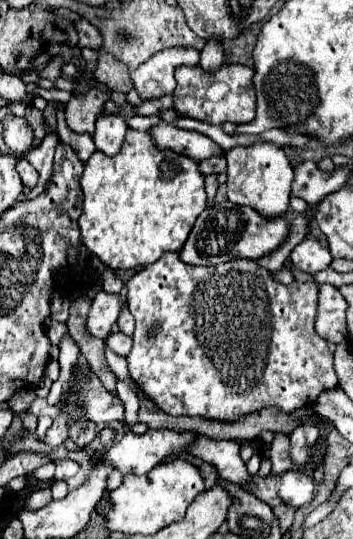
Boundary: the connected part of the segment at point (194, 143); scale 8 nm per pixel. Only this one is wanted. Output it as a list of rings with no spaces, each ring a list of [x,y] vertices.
[[[158,123],[150,131],[150,135],[160,149],[172,149],[172,151],[182,153],[196,161],[202,161],[202,159],[208,159],[214,155],[224,155],[224,149],[218,143],[214,143],[210,137],[206,137],[198,131],[178,129],[172,123]]]

